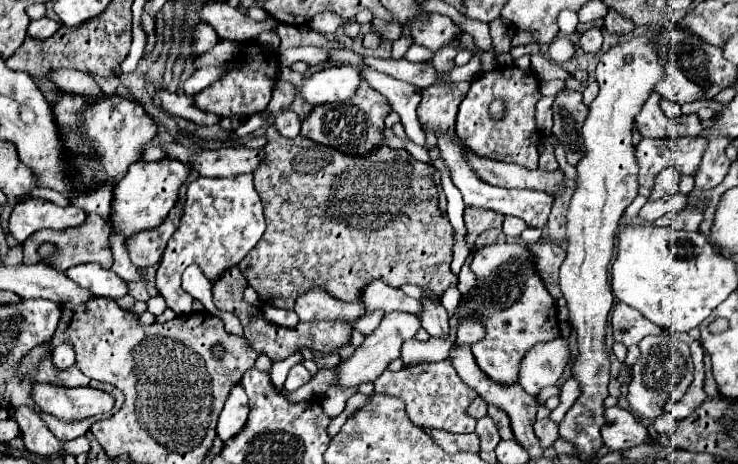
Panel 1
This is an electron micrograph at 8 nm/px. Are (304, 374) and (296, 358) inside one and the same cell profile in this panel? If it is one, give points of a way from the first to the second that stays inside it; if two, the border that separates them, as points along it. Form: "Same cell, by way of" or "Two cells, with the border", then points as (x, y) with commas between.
Two cells, with the border (285, 392), (284, 383), (288, 378), (288, 373), (290, 373), (290, 369), (292, 369), (294, 365), (299, 365), (300, 363), (302, 363)

